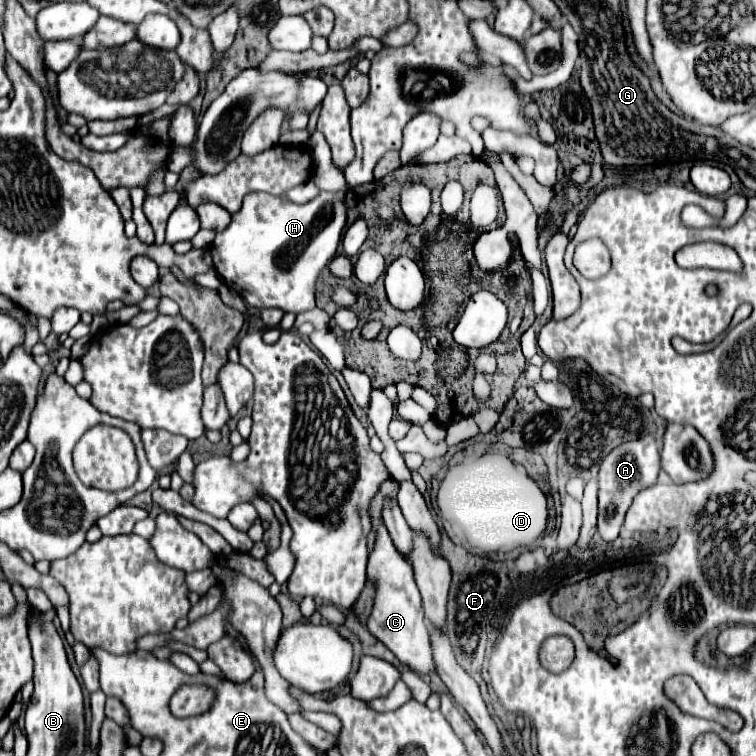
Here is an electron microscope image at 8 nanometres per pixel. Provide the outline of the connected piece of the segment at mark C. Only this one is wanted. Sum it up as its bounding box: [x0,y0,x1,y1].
[368,527,436,675]

